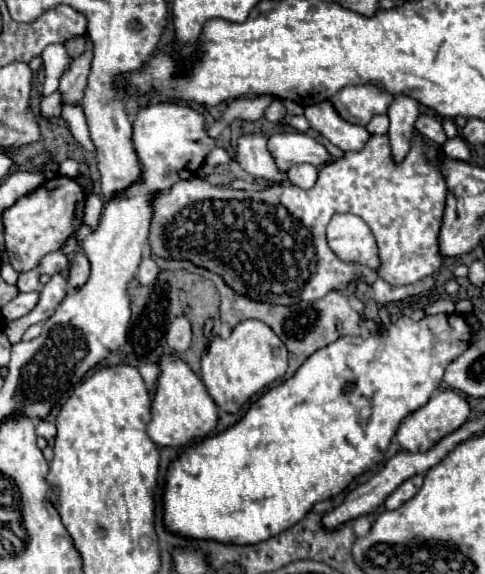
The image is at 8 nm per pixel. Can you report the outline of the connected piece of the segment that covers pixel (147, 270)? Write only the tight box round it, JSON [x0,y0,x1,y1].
[137,258,159,284]

